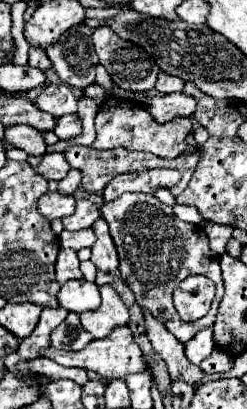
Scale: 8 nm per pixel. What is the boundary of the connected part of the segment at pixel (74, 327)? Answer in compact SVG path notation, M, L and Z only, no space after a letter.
M69 312L69 316L51 332L51 346L61 350L83 350L91 340L91 334L81 326L79 314L75 312Z

